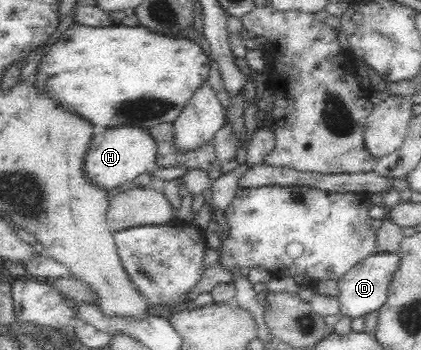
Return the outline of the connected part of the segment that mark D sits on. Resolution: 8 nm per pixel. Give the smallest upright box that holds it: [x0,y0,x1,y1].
[338,253,398,320]

